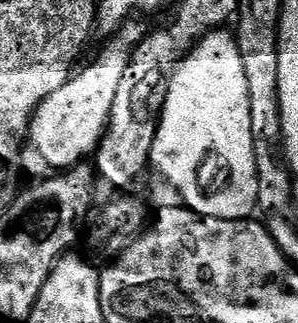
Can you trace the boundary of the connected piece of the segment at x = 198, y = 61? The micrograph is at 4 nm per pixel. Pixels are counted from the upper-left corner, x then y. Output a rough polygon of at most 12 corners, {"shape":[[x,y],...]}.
{"shape":[[234,32],[177,64],[152,170],[184,206],[247,219],[259,177]]}

